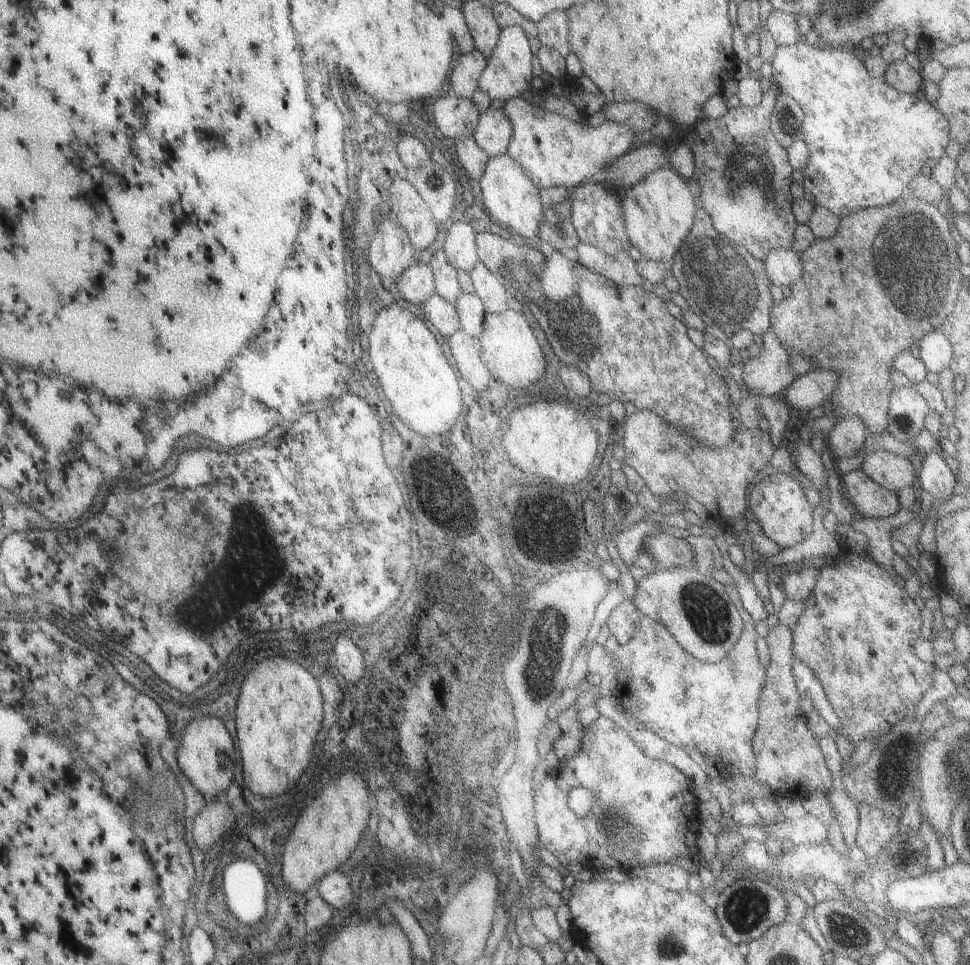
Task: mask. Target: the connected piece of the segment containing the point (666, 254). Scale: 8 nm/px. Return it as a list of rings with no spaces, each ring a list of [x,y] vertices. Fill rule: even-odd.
[[[661,166],[651,170],[641,182],[620,192],[619,206],[625,222],[625,232],[641,258],[671,263],[677,249],[684,244],[689,228],[696,220],[698,207],[697,198],[693,197],[686,183],[670,167]]]

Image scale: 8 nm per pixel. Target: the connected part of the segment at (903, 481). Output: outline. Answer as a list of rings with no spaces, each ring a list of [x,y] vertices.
[[[876,449],[865,451],[859,470],[865,472],[869,480],[896,493],[905,486],[915,485],[915,459],[897,455],[891,451]]]

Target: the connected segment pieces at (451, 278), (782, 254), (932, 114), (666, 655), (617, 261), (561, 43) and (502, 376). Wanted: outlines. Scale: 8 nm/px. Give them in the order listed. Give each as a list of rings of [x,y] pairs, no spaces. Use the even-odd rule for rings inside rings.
[[[442,249],[432,252],[427,265],[433,275],[435,295],[453,305],[462,290],[457,280],[456,270],[447,262]]]
[[[790,247],[770,250],[765,258],[762,258],[770,284],[773,284],[775,288],[790,287],[795,280],[799,280],[799,274],[801,274],[799,256],[800,254],[793,252]]]
[[[797,42],[792,45],[778,46],[775,49],[773,60],[771,62],[772,77],[771,80],[780,88],[780,92],[787,94],[793,98],[803,110],[803,122],[801,122],[801,140],[805,142],[807,150],[809,150],[809,158],[805,162],[800,171],[802,172],[801,186],[803,186],[803,198],[811,202],[813,206],[822,206],[834,214],[838,219],[844,217],[846,214],[864,209],[865,206],[883,206],[893,202],[895,198],[907,188],[909,181],[917,175],[921,175],[921,168],[930,163],[939,160],[941,156],[945,155],[945,147],[948,145],[950,137],[948,136],[948,128],[946,120],[940,112],[937,112],[931,103],[925,98],[919,99],[915,94],[901,94],[893,90],[890,86],[885,84],[882,77],[871,78],[866,73],[864,64],[862,62],[862,53],[859,50],[851,49],[843,46],[809,46],[805,42]]]
[[[731,585],[724,588],[739,613],[742,630],[727,656],[711,668],[699,668],[699,662],[679,648],[663,624],[645,615],[635,624],[633,636],[622,645],[610,641],[602,647],[613,657],[616,689],[612,695],[635,722],[669,744],[711,756],[723,779],[743,784],[751,780],[755,770],[749,740],[758,721],[757,700],[764,684],[764,669],[755,651],[754,622],[741,606],[737,589]]]
[[[578,242],[574,249],[577,253],[575,262],[578,265],[589,270],[590,273],[595,272],[595,274],[617,284],[617,286],[641,287],[644,282],[635,268],[634,260],[629,257],[629,253],[625,250],[621,250],[619,254],[607,256],[603,250],[597,250],[597,248],[582,242]]]
[[[553,10],[536,22],[539,44],[557,50],[562,57],[569,53],[568,30],[569,23],[564,10]]]
[[[507,306],[501,312],[485,313],[482,326],[483,330],[478,336],[480,359],[493,378],[507,382],[513,388],[523,388],[529,382],[535,382],[539,374],[543,374],[544,356],[522,311]]]

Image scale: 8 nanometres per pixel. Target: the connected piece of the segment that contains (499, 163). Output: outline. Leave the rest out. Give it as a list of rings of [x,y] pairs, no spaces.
[[[506,153],[494,156],[487,161],[481,178],[476,180],[481,191],[481,207],[486,219],[499,224],[510,231],[517,241],[535,237],[543,216],[543,205],[539,199],[539,191],[527,174],[517,166]]]

